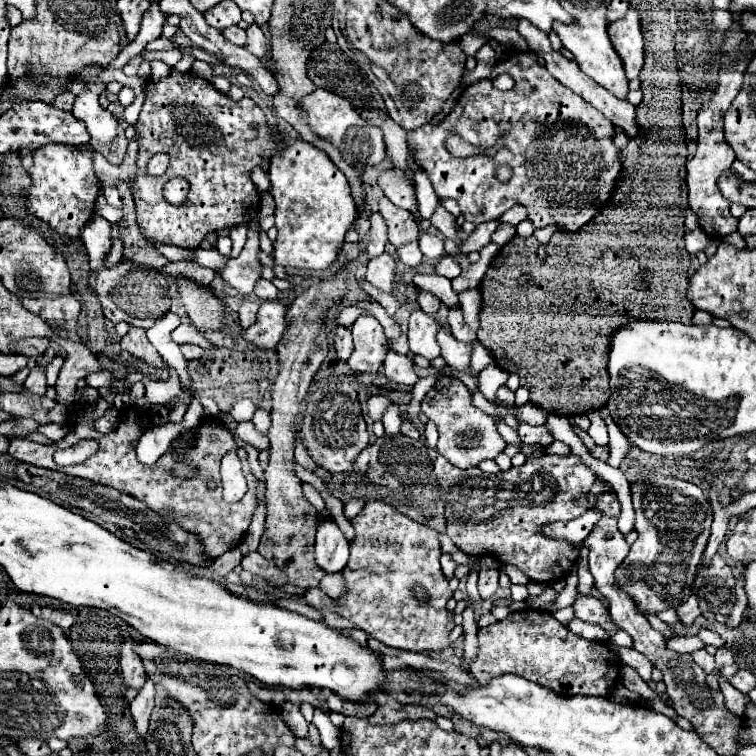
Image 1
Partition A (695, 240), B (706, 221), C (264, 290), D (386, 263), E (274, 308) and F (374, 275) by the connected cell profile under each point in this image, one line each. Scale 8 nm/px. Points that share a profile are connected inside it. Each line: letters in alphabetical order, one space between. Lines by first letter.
A
B
C
D F
E

